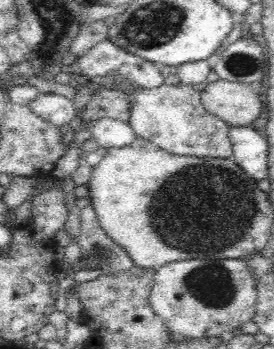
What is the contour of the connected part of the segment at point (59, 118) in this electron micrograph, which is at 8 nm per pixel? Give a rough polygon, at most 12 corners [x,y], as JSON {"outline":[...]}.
{"outline":[[40,93],[29,107],[56,127],[70,124],[78,112],[73,100]]}

